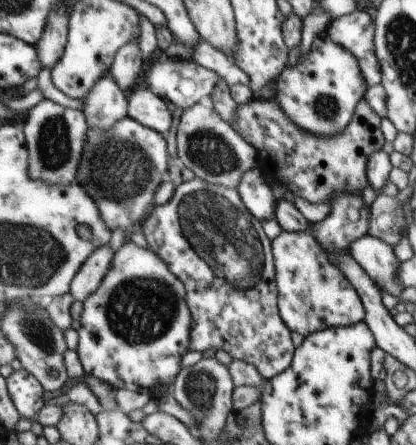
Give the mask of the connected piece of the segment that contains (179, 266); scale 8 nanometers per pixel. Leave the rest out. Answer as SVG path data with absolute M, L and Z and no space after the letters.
M196 178L191 183L183 182L182 185L175 188L172 199L166 205L157 205L156 209L152 210L151 214L148 214L147 222L144 222L140 232L144 233L148 244L153 246L155 254L167 264L171 272L180 278L184 284L186 292L185 302L191 317L190 345L188 346L190 351L201 353L210 349L213 351L224 351L233 359L239 359L252 364L264 380L275 378L292 366L292 354L295 354L294 344L290 340L290 329L283 320L280 320L281 314L278 306L279 290L278 284L275 282L271 240L263 232L262 222L254 218L246 209L236 189L212 185L205 181L203 182L200 178Z

